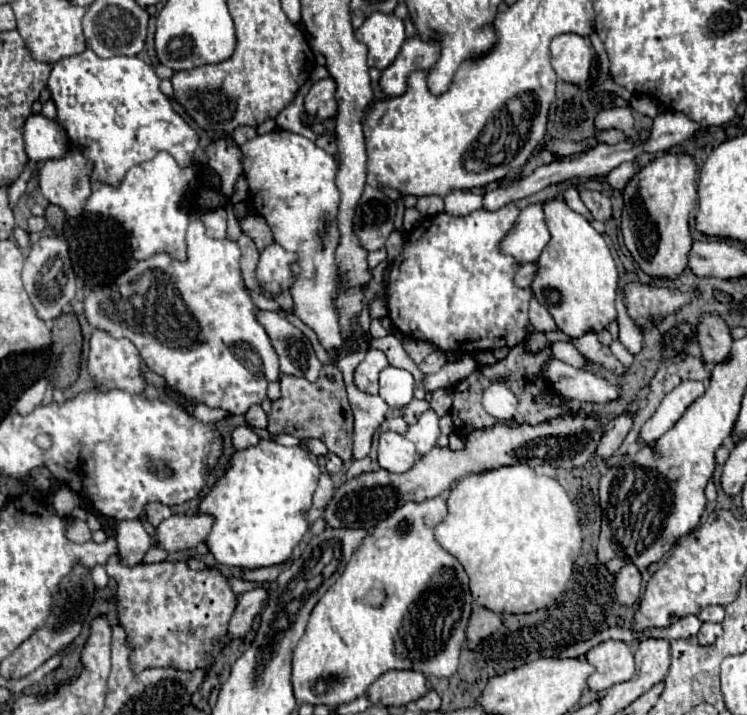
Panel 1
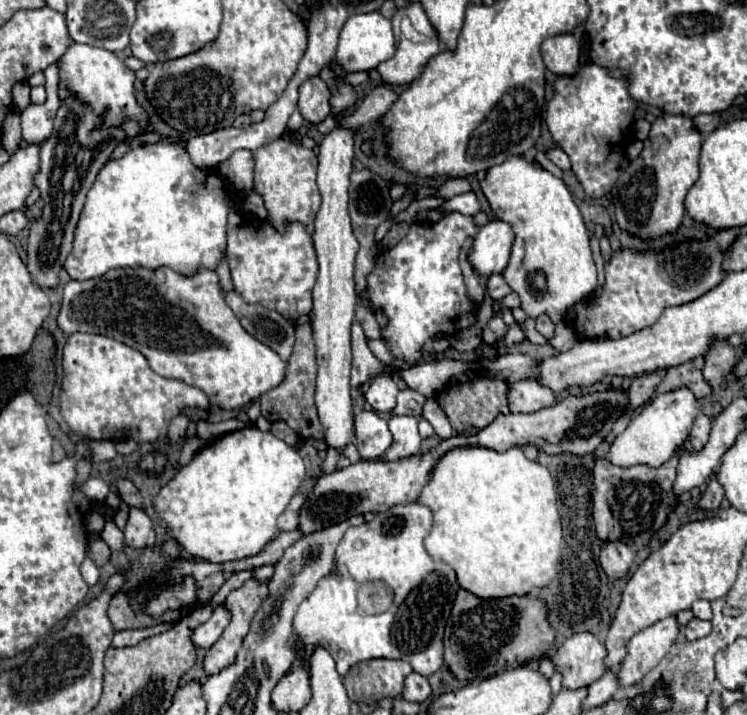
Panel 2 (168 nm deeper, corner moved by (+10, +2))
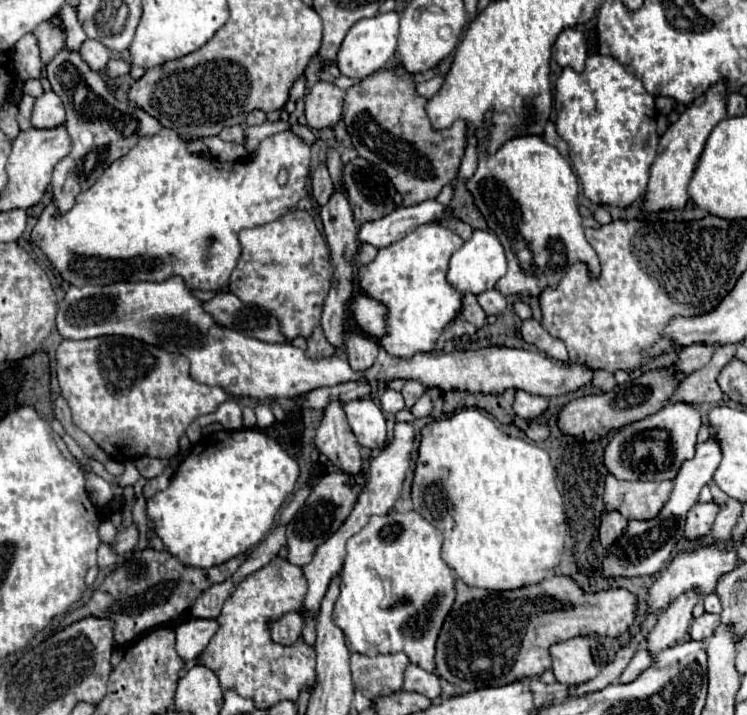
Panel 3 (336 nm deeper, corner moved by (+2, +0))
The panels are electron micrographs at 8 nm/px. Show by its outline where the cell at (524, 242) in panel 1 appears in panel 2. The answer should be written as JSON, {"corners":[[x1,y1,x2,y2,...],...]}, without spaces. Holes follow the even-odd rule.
{"corners":[[492,220,478,230,470,254,466,256,468,264,480,276,492,276,504,272,508,264,508,252,512,248,512,228,500,220]]}

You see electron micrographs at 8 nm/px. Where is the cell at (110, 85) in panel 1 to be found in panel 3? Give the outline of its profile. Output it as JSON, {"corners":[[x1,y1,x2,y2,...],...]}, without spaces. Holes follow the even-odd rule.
{"corners":[[86,40,80,48,80,56,84,58,84,62,88,62,88,66,92,66,92,70,104,74,104,68,110,60,110,50,96,40]]}

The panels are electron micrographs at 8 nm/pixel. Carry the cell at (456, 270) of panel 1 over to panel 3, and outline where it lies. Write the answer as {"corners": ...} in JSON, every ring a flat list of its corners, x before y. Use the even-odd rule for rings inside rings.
{"corners":[[428,222,388,248,378,250,376,260,358,270,358,284,364,294,388,308,386,334,380,338,388,354,412,358,412,354,430,352,446,324,458,316,464,296,448,282,446,274,450,256,462,244,462,238,452,230,442,228,438,222]]}

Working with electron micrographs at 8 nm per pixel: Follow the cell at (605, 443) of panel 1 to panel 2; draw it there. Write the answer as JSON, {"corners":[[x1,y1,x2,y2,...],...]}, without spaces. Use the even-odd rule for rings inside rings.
{"corners":[[664,368,656,370,656,372,650,372,650,374,644,374,644,376,636,376,630,384,630,390,628,390,630,392,630,408,646,404,664,376,666,376]]}

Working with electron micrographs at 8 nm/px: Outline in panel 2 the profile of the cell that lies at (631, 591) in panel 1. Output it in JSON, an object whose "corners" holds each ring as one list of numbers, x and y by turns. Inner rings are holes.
{"corners":[[620,540,602,542,600,564,610,578,622,578,634,560,634,552]]}

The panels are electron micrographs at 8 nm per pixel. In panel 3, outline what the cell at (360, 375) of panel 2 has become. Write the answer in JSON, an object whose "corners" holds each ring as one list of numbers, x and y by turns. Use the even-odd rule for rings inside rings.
{"corners":[[354,330,346,338,346,358,354,370,368,370,368,366,372,366,372,362,376,360,376,354,378,342,372,336]]}

